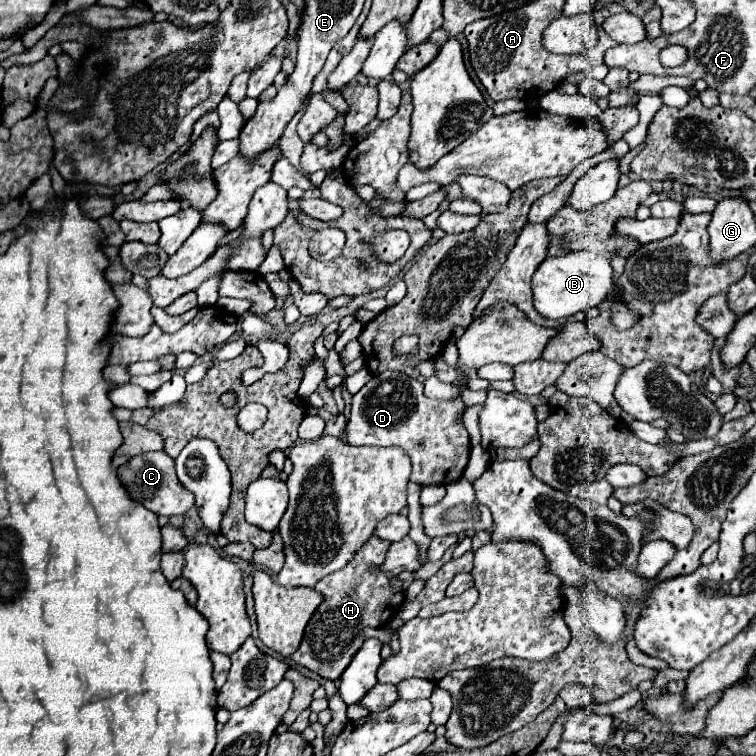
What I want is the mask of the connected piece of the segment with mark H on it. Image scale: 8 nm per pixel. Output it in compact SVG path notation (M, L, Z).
M370 537L368 543L354 555L354 559L344 569L330 573L328 577L316 583L316 591L324 595L324 601L308 621L304 639L296 653L290 655L290 659L318 673L324 679L338 681L344 669L350 665L356 651L364 643L360 631L364 627L384 627L390 623L390 619L398 613L398 609L404 603L402 581L390 573L370 571L370 567L380 567L384 563L388 547L388 541Z

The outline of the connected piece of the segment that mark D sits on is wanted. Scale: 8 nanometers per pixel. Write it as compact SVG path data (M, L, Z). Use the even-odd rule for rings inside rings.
M384 371L372 377L366 387L354 395L346 425L348 443L402 447L412 459L410 481L418 485L448 485L464 473L470 455L468 431L456 423L462 407L460 397L452 401L428 399L422 393L420 381L396 371Z

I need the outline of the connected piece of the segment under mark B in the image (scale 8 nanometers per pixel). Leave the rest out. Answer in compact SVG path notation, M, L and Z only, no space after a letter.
M574 251L560 257L548 257L540 263L532 277L534 307L546 319L562 319L578 311L586 311L588 307L602 303L610 287L612 287L610 261L590 251Z

